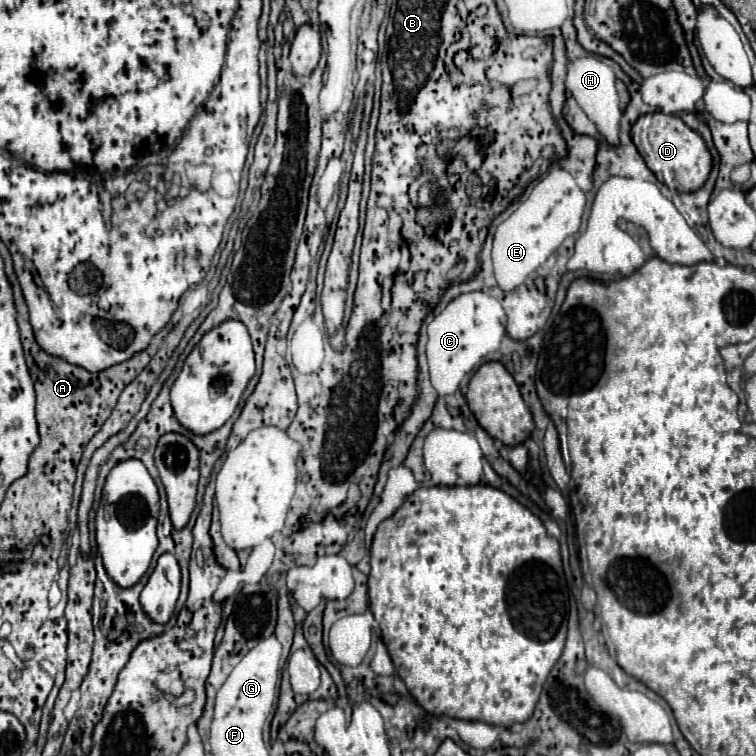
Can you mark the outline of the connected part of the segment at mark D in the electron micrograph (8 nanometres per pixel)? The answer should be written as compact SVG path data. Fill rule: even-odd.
M661 111L641 115L631 129L631 137L647 167L673 191L691 193L701 189L713 169L713 155L709 153L703 137L687 127L677 115L667 115Z

